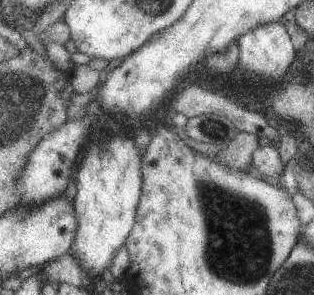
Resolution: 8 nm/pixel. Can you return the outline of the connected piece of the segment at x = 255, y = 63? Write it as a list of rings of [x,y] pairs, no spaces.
[[[279,20],[267,22],[248,32],[243,33],[237,39],[238,47],[238,69],[245,69],[253,75],[257,75],[264,79],[265,84],[275,84],[281,81],[283,75],[287,73],[287,69],[295,57],[295,50],[289,40],[289,35],[285,27]]]

